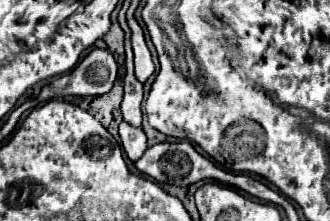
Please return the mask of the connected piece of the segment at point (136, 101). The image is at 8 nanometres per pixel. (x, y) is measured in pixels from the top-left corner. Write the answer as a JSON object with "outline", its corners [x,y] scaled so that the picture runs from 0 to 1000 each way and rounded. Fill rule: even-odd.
{"outline":[[[388,321],[376,348],[376,448],[370,448],[370,520],[376,548],[400,575],[424,575],[430,557],[430,376],[412,367],[412,348]]]}

